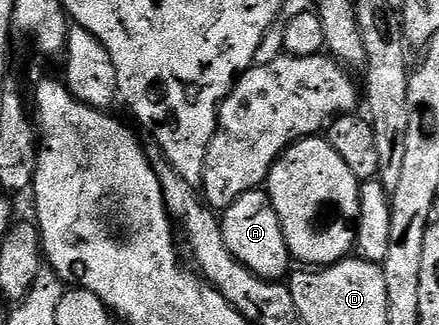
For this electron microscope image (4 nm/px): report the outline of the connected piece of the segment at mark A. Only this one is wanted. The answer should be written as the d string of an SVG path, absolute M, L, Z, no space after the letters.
M257 190L239 196L232 205L223 209L220 225L226 250L230 250L230 254L242 262L242 266L254 270L254 274L267 280L283 281L289 275L294 264L292 252L286 246L282 222L278 222L278 214L267 191Z

